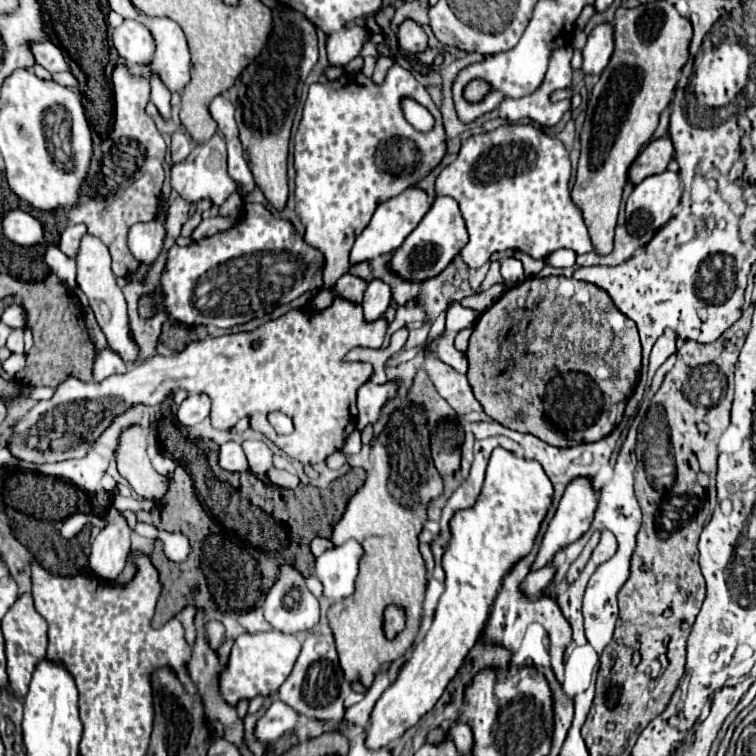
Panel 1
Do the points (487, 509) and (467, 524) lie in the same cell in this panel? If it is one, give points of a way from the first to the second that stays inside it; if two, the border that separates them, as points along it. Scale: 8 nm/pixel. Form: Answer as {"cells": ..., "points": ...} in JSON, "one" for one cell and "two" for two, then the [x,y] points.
{"cells":"one","points":[[480,523]]}

